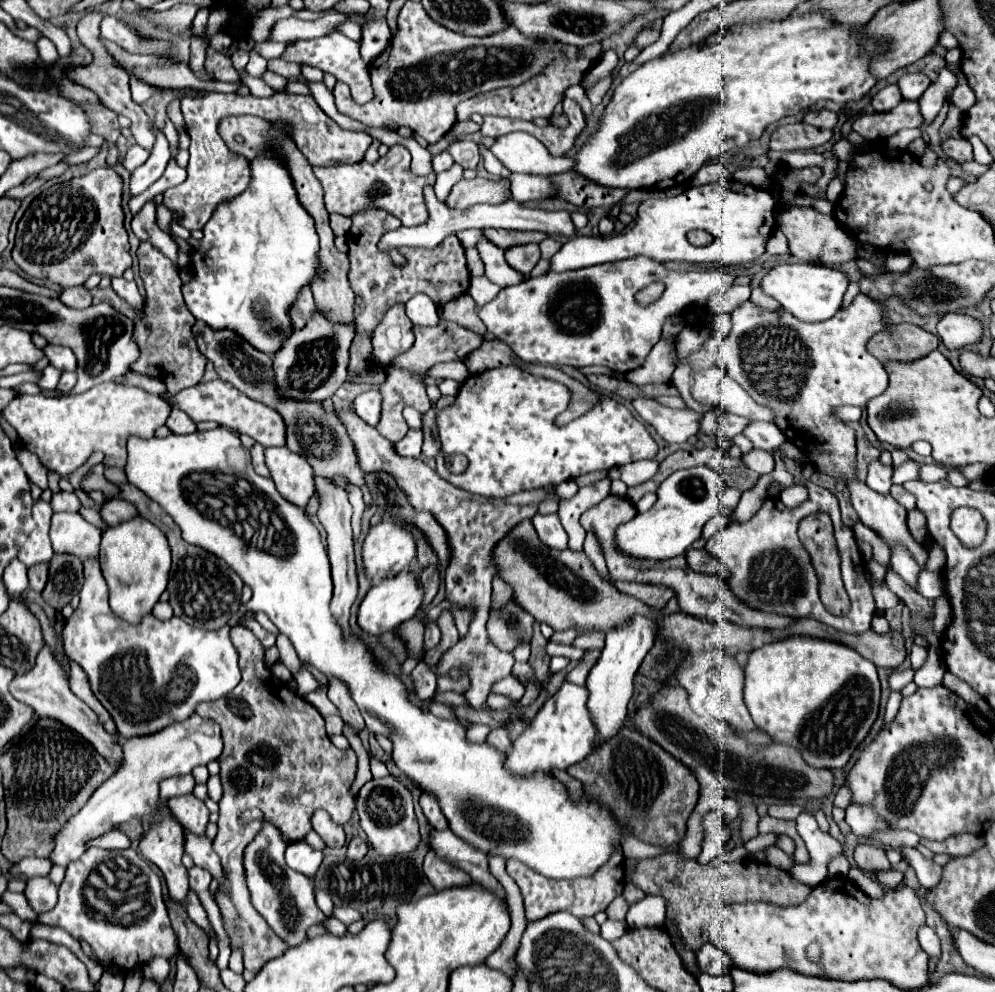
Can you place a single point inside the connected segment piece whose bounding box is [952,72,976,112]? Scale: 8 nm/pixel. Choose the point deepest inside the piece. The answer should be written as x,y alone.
963,97

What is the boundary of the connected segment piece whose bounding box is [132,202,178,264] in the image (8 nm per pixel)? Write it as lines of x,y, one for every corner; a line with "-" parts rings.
148,202
132,220
132,230
138,236
140,242
148,242
154,248
160,248
160,252
164,252
166,258
172,260
172,264
178,264
178,248
172,242
172,238
168,234
164,234
158,226
156,226
156,206
154,202

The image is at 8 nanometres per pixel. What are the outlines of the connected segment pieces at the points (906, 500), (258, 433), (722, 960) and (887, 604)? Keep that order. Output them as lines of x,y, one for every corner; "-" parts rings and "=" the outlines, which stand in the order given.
893,484
890,493
892,497
906,510
911,510
916,507
916,498
910,494
902,485
=
224,380
200,382
192,388
184,388
184,392
178,392
176,396
164,392
162,398
166,398
170,408
180,408
182,412
186,412
190,416
190,420
194,420
194,422
204,422
204,420
218,422
218,424
230,428
232,432
252,436
264,448
282,446
286,440
286,424
284,424
284,418
276,410
244,396
242,392
238,392
232,384
228,384
=
706,942
698,952
698,964
702,972
708,974
716,974
716,976
726,976
730,974
730,970
734,968
732,958
728,954
724,954
720,948
716,948
712,942
=
878,584
872,588
872,594
874,594
874,600
876,600
876,606
878,610
888,610
888,608
894,608
900,604
900,600
894,592
888,590
886,584

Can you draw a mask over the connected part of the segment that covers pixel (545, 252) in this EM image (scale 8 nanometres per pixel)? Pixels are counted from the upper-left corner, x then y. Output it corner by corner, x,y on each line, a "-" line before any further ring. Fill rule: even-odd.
553,237
546,238
540,243
541,258
550,259
560,249
561,245
562,244

